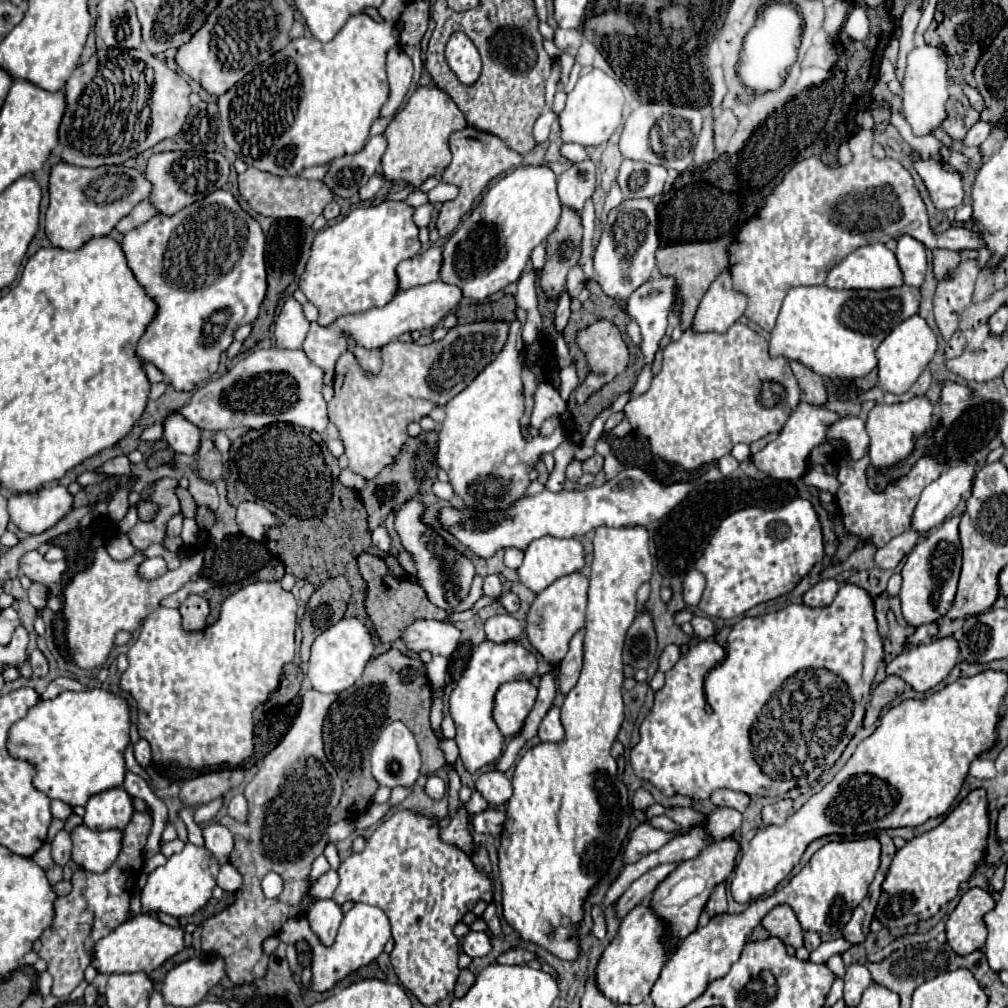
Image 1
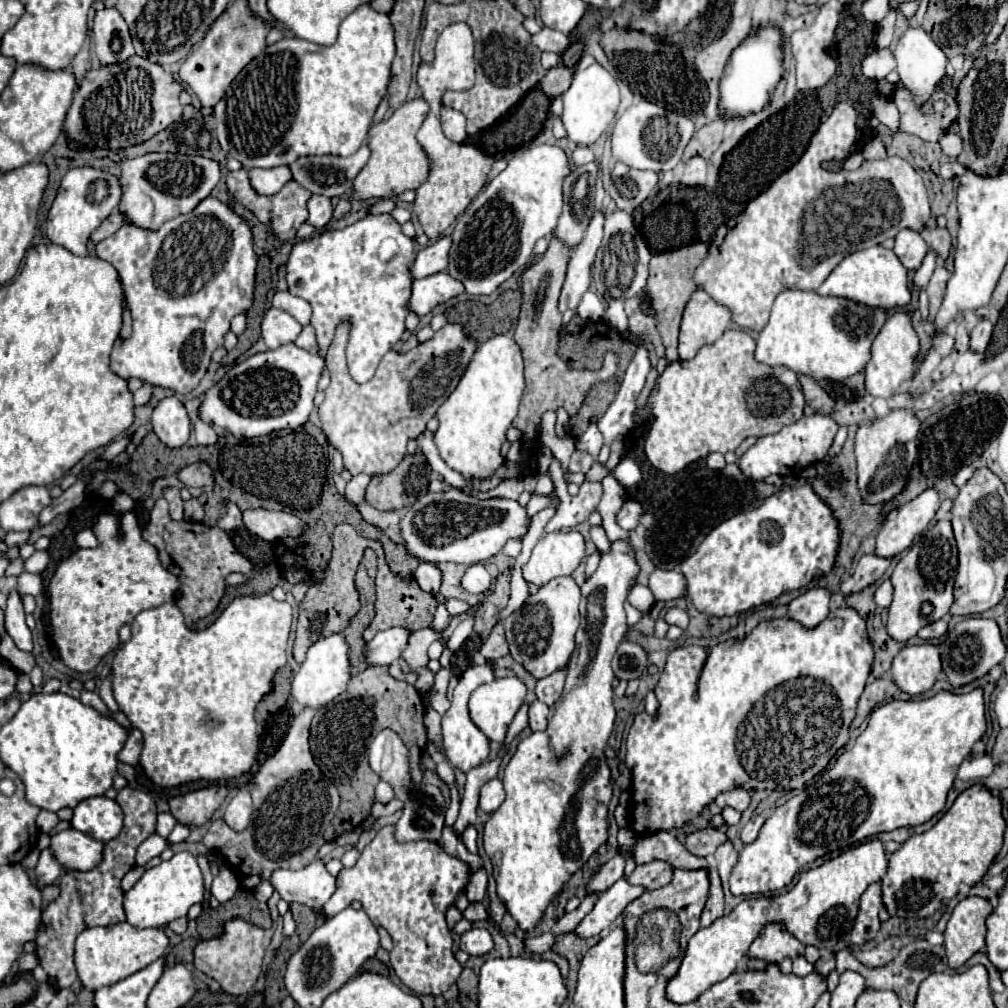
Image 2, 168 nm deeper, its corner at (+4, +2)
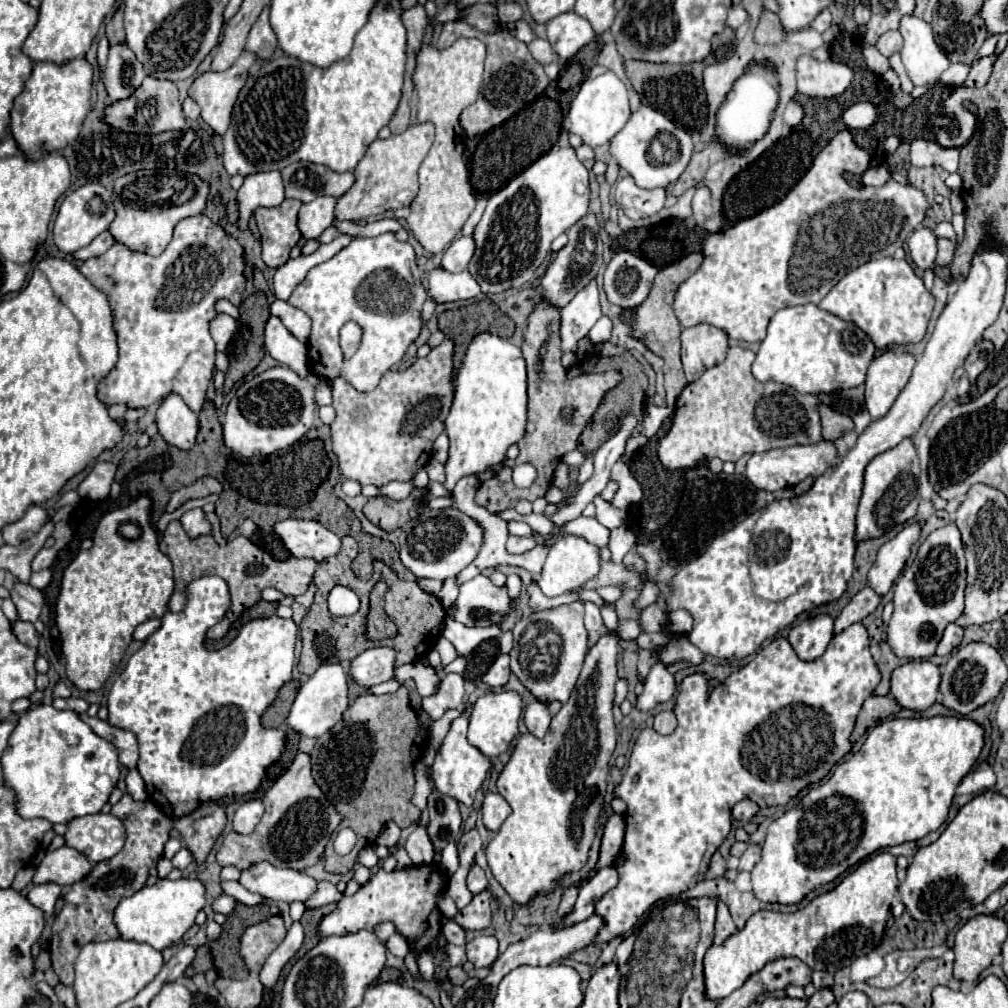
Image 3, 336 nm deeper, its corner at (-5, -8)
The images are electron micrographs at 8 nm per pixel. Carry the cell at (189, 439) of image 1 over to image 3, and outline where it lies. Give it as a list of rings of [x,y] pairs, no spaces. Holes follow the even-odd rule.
[[[171,394],[157,408],[157,428],[165,442],[177,446],[179,450],[189,450],[195,444],[199,420],[181,396]]]

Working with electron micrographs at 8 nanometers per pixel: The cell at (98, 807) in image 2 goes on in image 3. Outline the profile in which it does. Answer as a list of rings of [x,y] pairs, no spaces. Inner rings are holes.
[[[91,814],[73,818],[67,824],[65,844],[83,852],[91,862],[109,860],[125,844],[125,828],[117,816]]]

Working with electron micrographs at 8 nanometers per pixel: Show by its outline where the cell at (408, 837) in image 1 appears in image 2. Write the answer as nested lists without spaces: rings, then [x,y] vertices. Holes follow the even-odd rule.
[[[386,826],[382,828],[376,838],[364,848],[354,868],[342,868],[336,880],[336,892],[332,898],[324,904],[326,918],[336,916],[340,910],[348,908],[354,900],[362,902],[366,914],[374,922],[374,926],[382,926],[392,936],[394,948],[390,950],[390,964],[396,972],[396,976],[416,994],[430,994],[438,996],[444,994],[460,976],[462,966],[456,962],[452,954],[452,936],[446,926],[444,914],[450,904],[454,904],[454,898],[458,892],[462,892],[468,884],[470,868],[460,862],[454,856],[448,856],[436,842],[408,842],[398,844],[394,840],[394,828]]]

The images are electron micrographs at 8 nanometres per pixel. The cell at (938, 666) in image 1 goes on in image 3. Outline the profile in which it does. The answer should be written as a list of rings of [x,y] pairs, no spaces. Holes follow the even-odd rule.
[[[911,660],[891,674],[893,698],[909,710],[923,712],[935,704],[939,694],[941,672],[931,660]]]

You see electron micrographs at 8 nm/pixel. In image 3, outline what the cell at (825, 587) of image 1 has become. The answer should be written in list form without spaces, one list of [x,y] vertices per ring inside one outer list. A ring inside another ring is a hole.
[[[829,614],[805,618],[791,628],[787,638],[801,660],[819,658],[833,638],[833,618]]]

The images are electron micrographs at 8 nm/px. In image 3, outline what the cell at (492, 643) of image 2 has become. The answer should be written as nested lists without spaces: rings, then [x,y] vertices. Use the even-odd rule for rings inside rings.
[[[499,654],[497,660],[491,664],[491,668],[485,672],[483,682],[489,684],[491,688],[501,688],[507,684],[511,676],[511,668],[509,668],[509,654]]]

